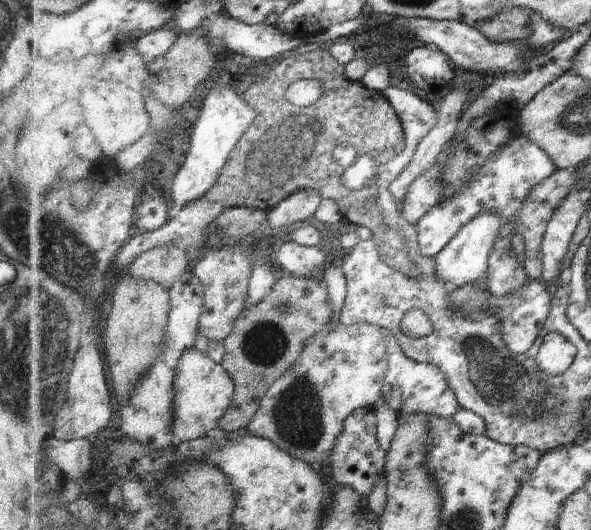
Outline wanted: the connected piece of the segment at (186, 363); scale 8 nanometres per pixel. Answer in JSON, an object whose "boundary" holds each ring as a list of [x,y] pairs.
{"boundary":[[[187,350],[180,358],[175,378],[175,417],[172,425],[178,443],[205,437],[212,428],[221,426],[220,420],[231,408],[235,396],[235,382],[228,371],[211,360],[206,353]]]}

